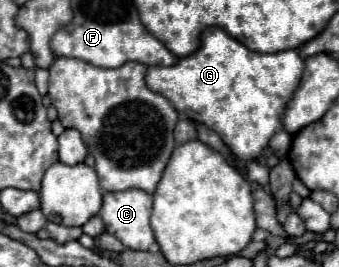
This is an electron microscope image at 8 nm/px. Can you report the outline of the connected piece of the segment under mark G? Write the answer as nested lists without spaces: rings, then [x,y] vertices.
[[[209,27],[201,37],[201,47],[171,67],[149,67],[147,85],[161,93],[171,105],[193,121],[201,121],[217,131],[223,143],[245,161],[261,157],[269,139],[283,129],[281,117],[303,73],[303,59],[295,49],[281,53],[249,51],[225,31]]]

